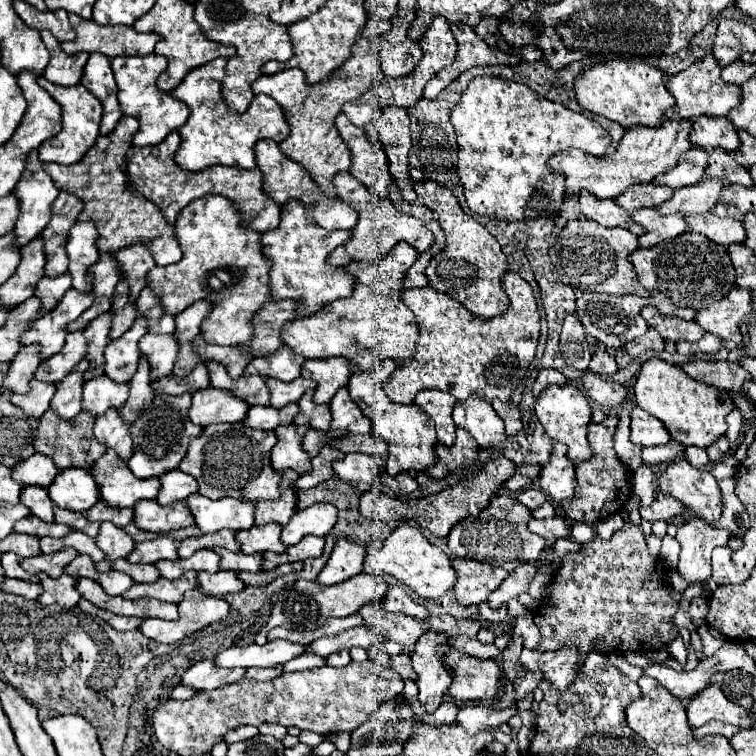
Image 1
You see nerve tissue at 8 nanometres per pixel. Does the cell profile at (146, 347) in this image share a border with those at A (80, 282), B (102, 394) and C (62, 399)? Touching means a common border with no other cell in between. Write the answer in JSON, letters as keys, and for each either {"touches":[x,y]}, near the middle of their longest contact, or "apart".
{"A":"apart","B":"apart","C":"apart"}

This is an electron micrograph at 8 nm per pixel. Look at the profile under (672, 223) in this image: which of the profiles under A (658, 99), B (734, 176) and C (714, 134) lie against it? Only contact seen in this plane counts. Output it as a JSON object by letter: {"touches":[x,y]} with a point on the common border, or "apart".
{"A":"apart","B":"apart","C":"apart"}

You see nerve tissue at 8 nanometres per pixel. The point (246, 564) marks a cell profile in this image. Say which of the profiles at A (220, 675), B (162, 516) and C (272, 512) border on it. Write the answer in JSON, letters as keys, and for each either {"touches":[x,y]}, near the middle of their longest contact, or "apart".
{"A":"apart","B":"apart","C":"apart"}

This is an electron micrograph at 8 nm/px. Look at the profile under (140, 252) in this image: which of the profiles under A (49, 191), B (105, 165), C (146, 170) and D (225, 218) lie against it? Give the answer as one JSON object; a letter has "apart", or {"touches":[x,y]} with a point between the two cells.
{"A":"apart","B":{"touches":[138,243]},"C":"apart","D":{"touches":[147,274]}}

